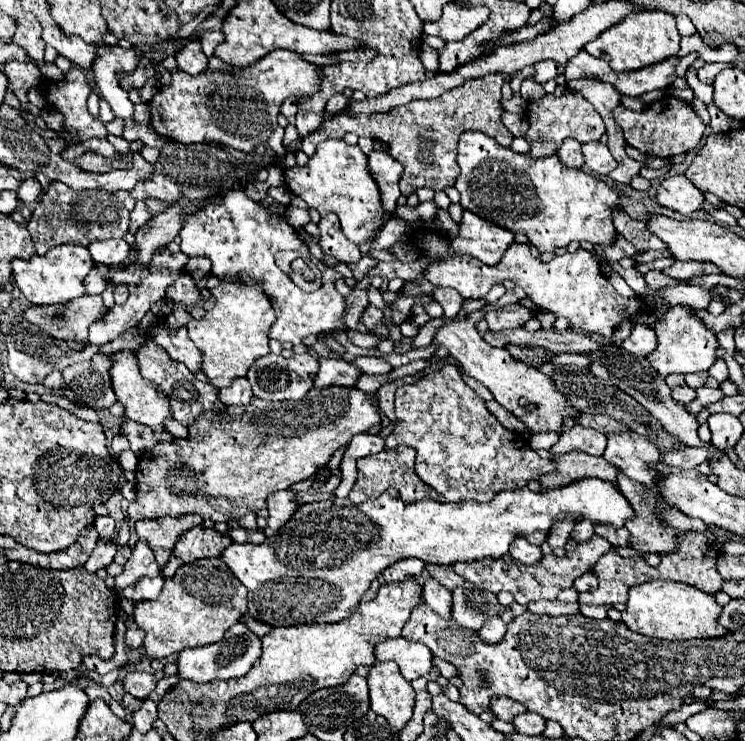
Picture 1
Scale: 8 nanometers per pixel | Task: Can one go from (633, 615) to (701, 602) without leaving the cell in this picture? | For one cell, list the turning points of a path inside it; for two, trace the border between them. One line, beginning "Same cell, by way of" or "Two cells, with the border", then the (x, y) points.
Same cell, by way of (636, 607)

